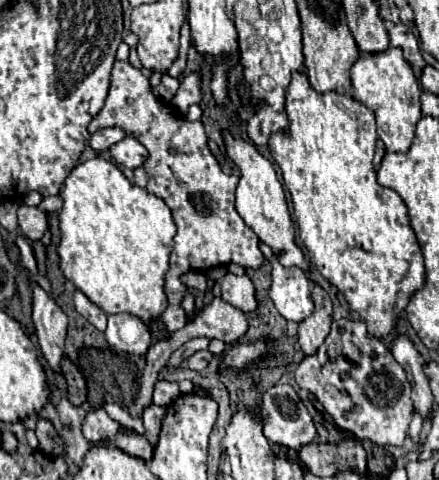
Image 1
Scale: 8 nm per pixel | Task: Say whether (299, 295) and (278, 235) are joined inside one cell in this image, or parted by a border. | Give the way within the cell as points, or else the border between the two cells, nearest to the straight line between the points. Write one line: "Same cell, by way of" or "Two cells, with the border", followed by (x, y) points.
Two cells, with the border (261, 241), (272, 249), (273, 255), (284, 268), (297, 266), (308, 275)

